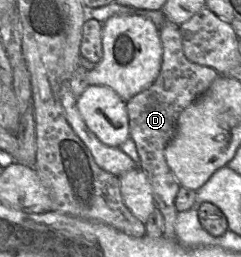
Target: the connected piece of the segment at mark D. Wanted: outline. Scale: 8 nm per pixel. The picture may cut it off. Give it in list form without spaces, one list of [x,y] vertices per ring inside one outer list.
[[[166,18],[164,25],[159,29],[159,34],[163,48],[159,76],[150,87],[127,102],[127,110],[130,137],[136,145],[140,158],[138,166],[144,171],[150,182],[155,206],[163,216],[163,235],[174,238],[178,213],[175,200],[181,185],[169,168],[164,151],[176,134],[181,113],[206,92],[212,82],[219,76],[219,73],[209,66],[195,63],[187,58],[183,47],[180,25]]]

